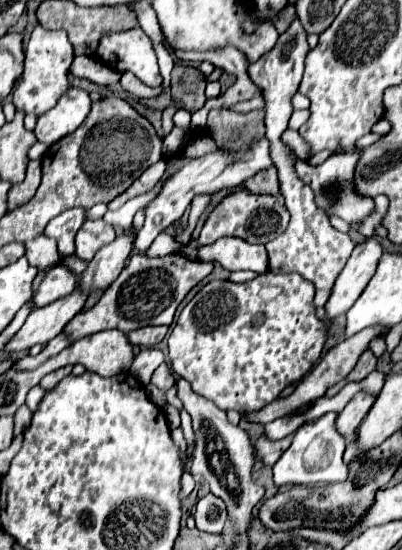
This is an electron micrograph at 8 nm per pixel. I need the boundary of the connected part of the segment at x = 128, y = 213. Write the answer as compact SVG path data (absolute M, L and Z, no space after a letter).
M164 180L160 181L160 184L158 184L152 192L146 192L146 194L142 194L142 196L136 196L136 198L132 198L132 200L128 200L128 202L126 202L120 210L116 210L116 212L110 212L110 210L108 210L106 216L104 216L104 220L106 220L108 224L112 224L112 226L118 226L118 224L120 224L122 230L130 228L134 214L136 214L140 208L144 208L146 204L150 204L150 202L158 196L162 184L164 184Z

